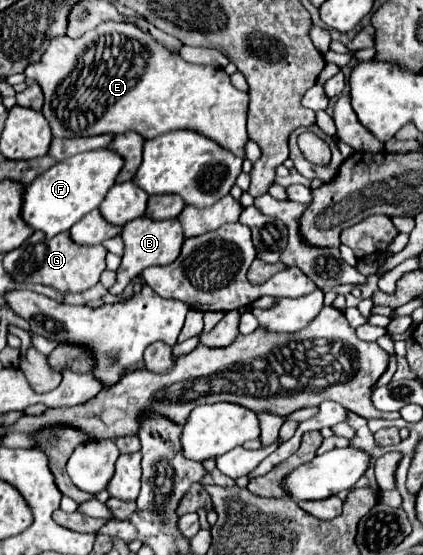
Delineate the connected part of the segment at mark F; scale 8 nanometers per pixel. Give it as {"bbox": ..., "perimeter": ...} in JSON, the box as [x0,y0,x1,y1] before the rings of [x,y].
{"bbox":[21,148,123,238],"perimeter":[[[107,148],[81,152],[65,162],[57,162],[25,188],[21,208],[23,222],[33,230],[41,230],[47,238],[53,238],[59,232],[67,232],[85,214],[99,208],[107,190],[115,184],[121,166],[123,158]]]}

